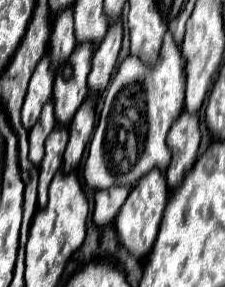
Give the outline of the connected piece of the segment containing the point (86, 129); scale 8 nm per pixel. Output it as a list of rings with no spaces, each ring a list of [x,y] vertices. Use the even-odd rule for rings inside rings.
[[[87,99],[75,119],[73,119],[73,125],[69,125],[69,143],[67,143],[67,149],[65,149],[65,161],[63,161],[63,171],[65,173],[71,173],[75,171],[75,167],[79,165],[81,157],[83,157],[83,151],[91,139],[91,133],[93,133],[93,125],[95,125],[95,101],[93,99]]]

